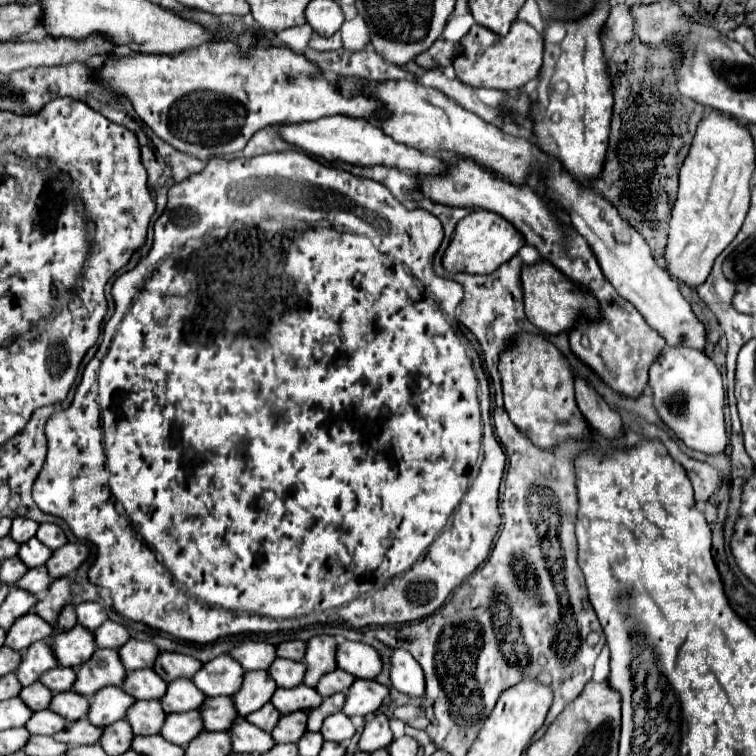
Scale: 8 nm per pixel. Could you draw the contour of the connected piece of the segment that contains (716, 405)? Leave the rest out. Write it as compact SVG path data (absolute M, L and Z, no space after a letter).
M667 348L661 354L661 360L657 360L649 370L649 388L653 390L657 416L687 448L707 456L725 452L725 388L721 372L705 352L695 348Z

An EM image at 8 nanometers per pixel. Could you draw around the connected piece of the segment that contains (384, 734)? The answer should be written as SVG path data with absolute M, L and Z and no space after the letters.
M375 714L371 720L365 722L363 734L359 738L359 750L363 752L375 752L379 748L385 748L393 740L393 734L389 730L389 720L385 714Z

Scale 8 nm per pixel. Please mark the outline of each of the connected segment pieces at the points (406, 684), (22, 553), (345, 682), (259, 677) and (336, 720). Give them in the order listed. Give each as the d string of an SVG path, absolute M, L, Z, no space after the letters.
M391 648L389 678L393 688L401 694L407 694L411 698L423 696L423 670L407 650Z
M31 538L19 546L17 556L23 560L23 564L27 564L27 568L35 568L43 566L51 558L51 554L53 552L45 544L41 544L37 538Z
M333 670L333 672L327 672L321 676L321 680L317 682L315 690L321 694L321 696L331 696L335 692L343 692L347 690L351 684L353 684L353 676L343 672L343 670Z
M263 670L257 672L245 672L243 684L239 692L235 692L233 704L239 716L247 716L249 712L259 710L263 704L267 704L275 692L277 684L271 680L271 676Z
M335 712L325 718L325 722L321 726L321 734L325 740L347 742L355 734L355 726L343 712Z

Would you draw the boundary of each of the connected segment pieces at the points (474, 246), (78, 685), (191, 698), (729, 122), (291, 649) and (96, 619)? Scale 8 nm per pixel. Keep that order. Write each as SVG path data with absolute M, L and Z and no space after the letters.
M473 210L469 216L459 220L455 234L443 254L443 268L447 272L467 272L467 274L491 274L501 264L511 260L521 246L525 244L523 236L511 226L503 216L487 212L487 210Z
M97 648L93 656L79 666L77 670L77 680L73 684L73 692L83 694L83 696L93 696L99 688L105 686L121 686L125 668L119 660L117 650L109 648Z
M179 678L167 684L167 692L159 702L163 710L169 714L169 712L197 710L203 704L203 700L205 700L203 692L199 692L189 678Z
M717 110L707 112L707 116L703 116L703 120L697 126L691 150L681 166L681 186L669 222L667 246L663 248L661 256L665 260L665 270L669 272L671 278L687 284L689 288L699 288L707 280L715 258L737 236L749 212L749 182L753 172L755 172L755 142L749 128L729 114Z
M287 640L287 642L277 644L277 656L279 658L289 658L289 660L303 660L303 648L305 648L305 642Z
M81 602L75 606L75 612L77 612L77 622L87 630L95 630L99 624L107 620L105 608L97 602Z

